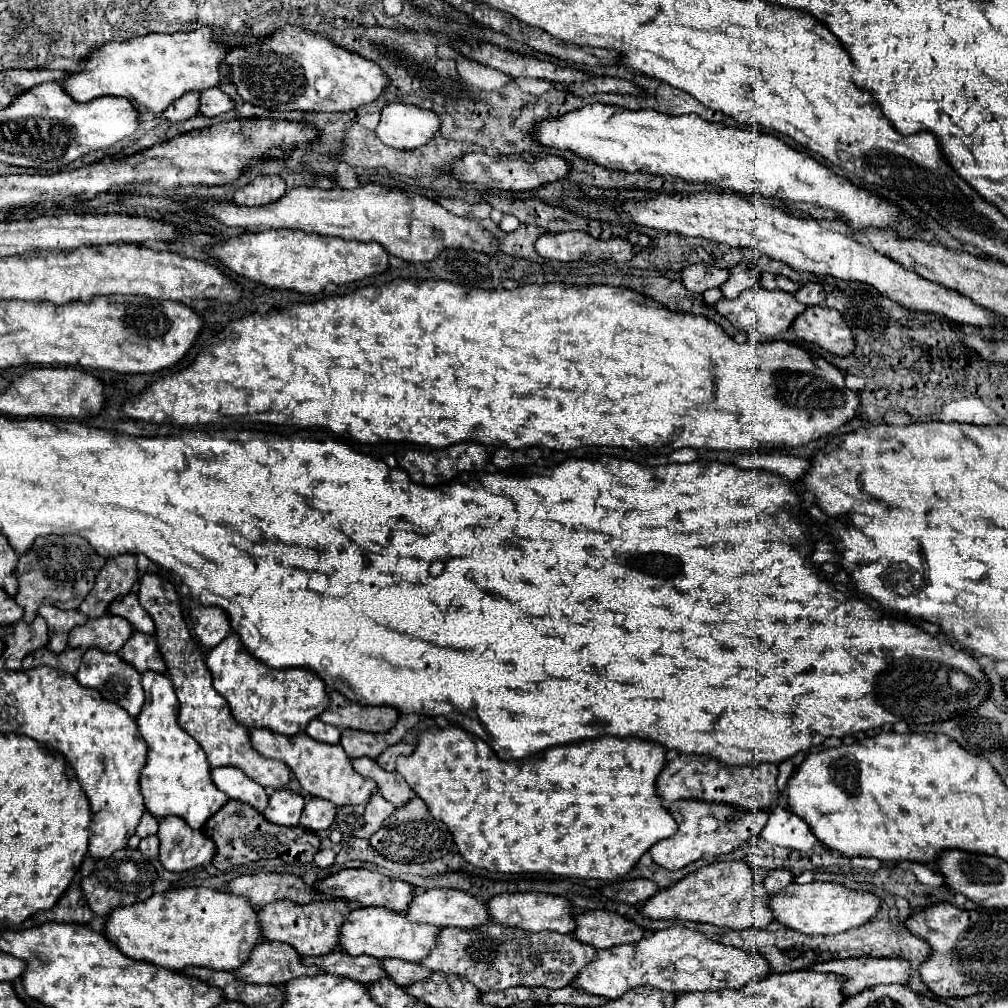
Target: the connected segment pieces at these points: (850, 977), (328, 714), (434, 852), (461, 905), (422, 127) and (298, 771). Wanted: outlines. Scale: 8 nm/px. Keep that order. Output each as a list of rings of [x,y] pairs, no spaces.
[[[838,959],[838,961],[826,961],[826,963],[812,965],[812,969],[832,973],[832,975],[844,979],[844,983],[842,983],[844,995],[854,995],[866,987],[880,985],[880,983],[884,983],[884,985],[902,983],[904,985],[908,981],[908,965],[906,965],[906,961],[898,961],[898,959]]]
[[[338,691],[330,693],[330,707],[320,715],[320,721],[336,725],[338,729],[358,729],[370,733],[386,733],[398,721],[398,711],[394,707],[370,707],[348,701]]]
[[[414,795],[406,805],[398,807],[386,821],[384,825],[368,839],[368,843],[386,859],[396,861],[396,863],[426,863],[426,861],[434,861],[444,857],[454,841],[450,831],[446,829],[446,825],[438,819],[434,819],[428,811],[428,807],[424,805],[424,801]]]
[[[428,889],[420,895],[414,895],[404,915],[412,923],[428,923],[440,929],[472,929],[474,925],[484,925],[490,919],[484,903],[458,889]]]
[[[390,103],[382,109],[376,135],[388,147],[416,149],[434,139],[438,129],[440,119],[436,113],[414,105]]]
[[[250,729],[250,743],[260,755],[286,763],[306,793],[310,793],[312,797],[328,799],[338,807],[366,803],[368,797],[376,791],[374,781],[362,777],[360,773],[356,773],[352,769],[350,759],[346,757],[346,753],[340,745],[318,743],[312,737],[308,737],[306,733],[286,737],[286,735],[268,731],[268,729]]]

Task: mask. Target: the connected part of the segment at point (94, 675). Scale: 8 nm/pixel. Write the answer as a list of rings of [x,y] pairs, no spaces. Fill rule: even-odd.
[[[90,647],[82,657],[82,665],[76,673],[76,679],[78,679],[80,685],[98,689],[104,699],[124,707],[130,713],[130,717],[138,717],[138,713],[144,705],[144,691],[142,691],[142,685],[140,685],[140,673],[130,663],[126,663],[118,653],[116,655],[104,653],[96,647]]]

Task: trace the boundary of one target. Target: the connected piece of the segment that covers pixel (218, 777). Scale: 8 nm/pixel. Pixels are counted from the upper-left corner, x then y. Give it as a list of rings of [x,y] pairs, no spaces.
[[[216,767],[212,769],[212,779],[220,791],[224,791],[230,799],[238,799],[242,803],[252,805],[260,813],[268,805],[268,793],[262,785],[250,781],[240,769],[234,767]]]

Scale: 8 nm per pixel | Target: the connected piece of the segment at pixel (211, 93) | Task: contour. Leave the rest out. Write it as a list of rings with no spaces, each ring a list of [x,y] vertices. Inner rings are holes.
[[[208,89],[206,93],[200,93],[200,97],[200,113],[204,117],[218,117],[234,109],[234,101],[220,89]]]

